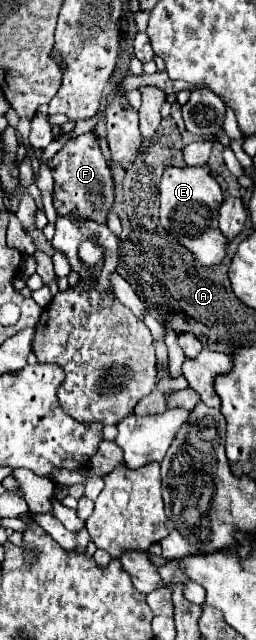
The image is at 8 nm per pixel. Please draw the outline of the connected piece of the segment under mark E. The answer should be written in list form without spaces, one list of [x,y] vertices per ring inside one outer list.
[[[167,167],[159,183],[159,221],[161,225],[185,245],[203,265],[217,265],[225,257],[227,241],[217,227],[219,207],[223,203],[221,187],[205,167]]]

